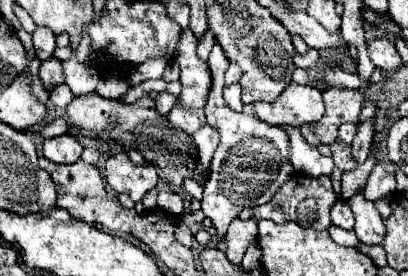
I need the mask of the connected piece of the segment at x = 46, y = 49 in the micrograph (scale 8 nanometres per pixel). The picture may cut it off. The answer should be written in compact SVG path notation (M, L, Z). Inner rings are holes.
M36 28L32 34L34 40L34 48L40 60L48 60L52 58L52 52L56 48L56 34L50 32L48 28Z

